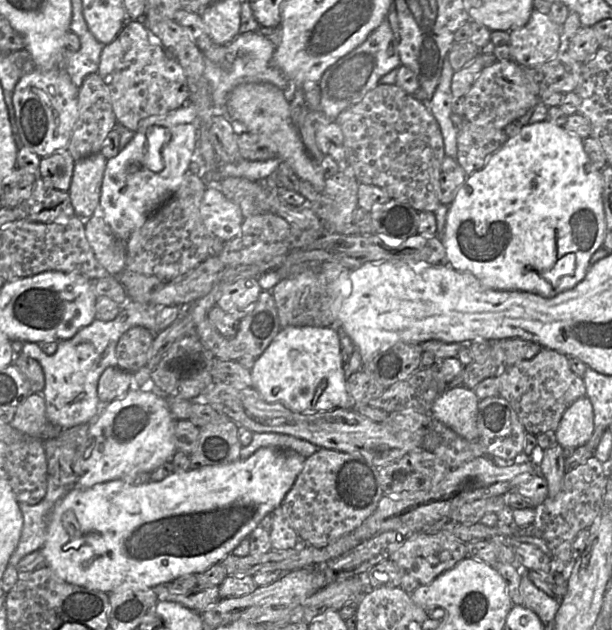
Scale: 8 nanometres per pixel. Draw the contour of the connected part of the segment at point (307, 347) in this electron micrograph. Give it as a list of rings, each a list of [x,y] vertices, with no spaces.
[[[336,327],[282,328],[250,369],[253,388],[266,402],[280,403],[292,412],[353,409],[353,401],[347,391],[341,348]]]

